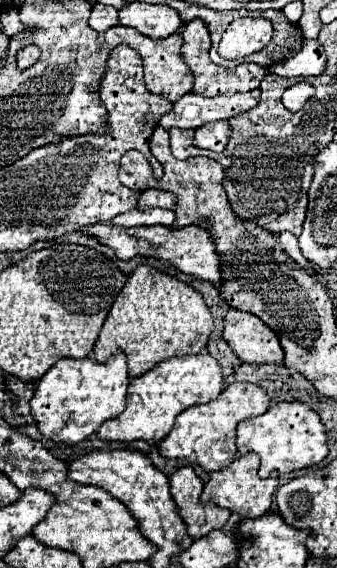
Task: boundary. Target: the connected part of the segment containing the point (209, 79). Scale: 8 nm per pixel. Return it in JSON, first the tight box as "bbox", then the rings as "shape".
{"bbox":[182,19,268,97],"shape":[[[194,19],[190,23],[184,25],[182,29],[182,57],[184,57],[184,63],[190,67],[192,75],[194,75],[194,87],[192,91],[202,95],[202,97],[214,97],[214,95],[234,95],[238,91],[252,91],[260,85],[262,77],[268,73],[266,67],[260,67],[256,63],[242,63],[234,69],[224,69],[224,67],[218,67],[210,61],[208,57],[208,49],[210,49],[210,35],[208,35],[208,29],[204,25],[202,19]]]}

